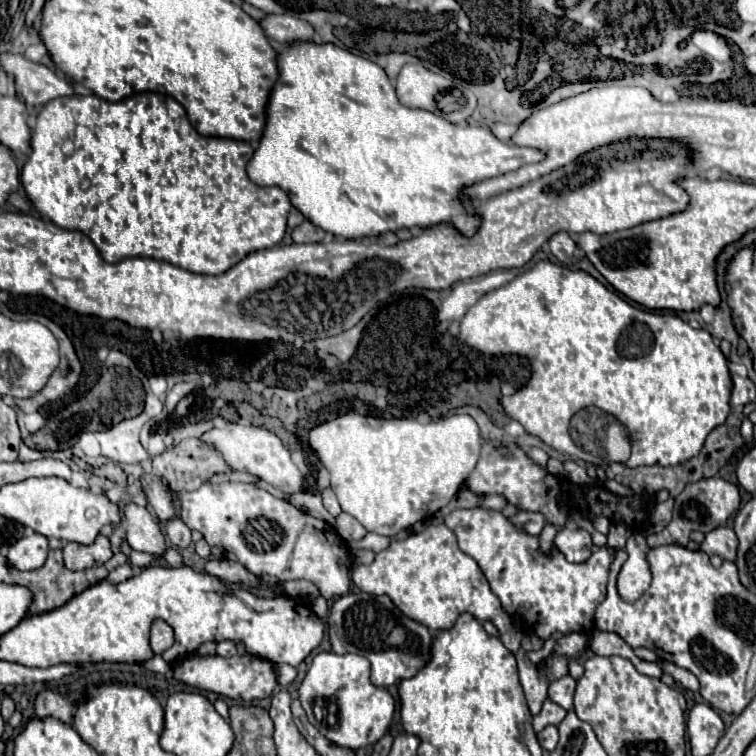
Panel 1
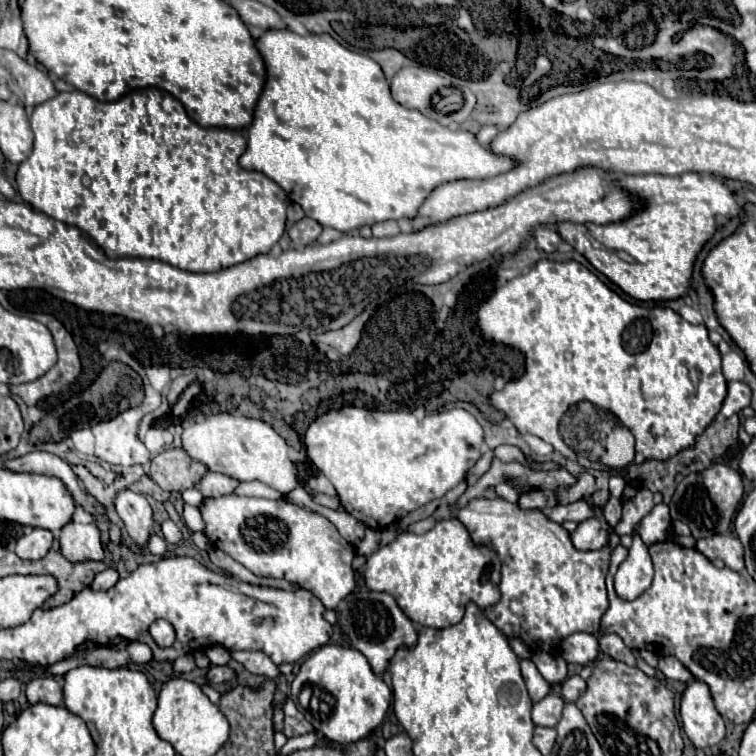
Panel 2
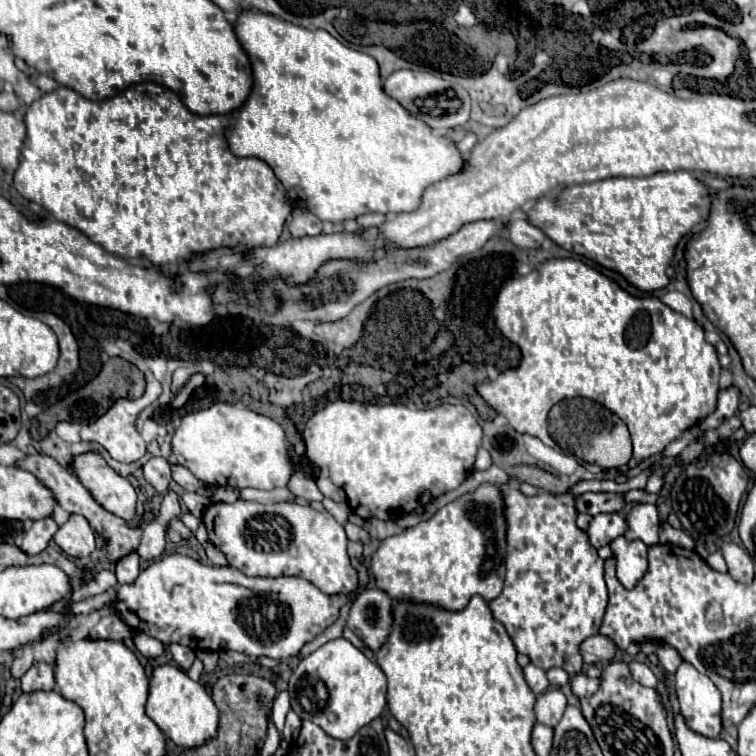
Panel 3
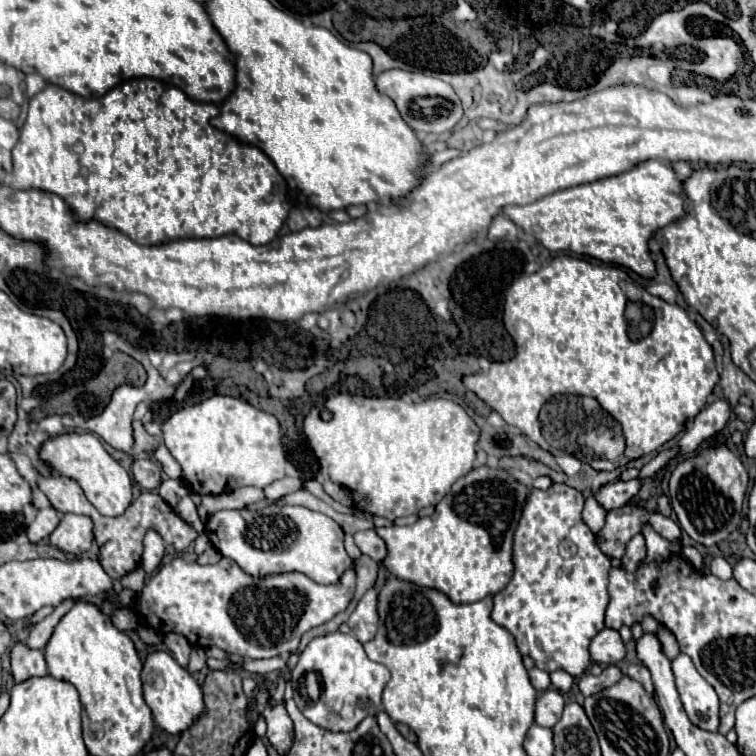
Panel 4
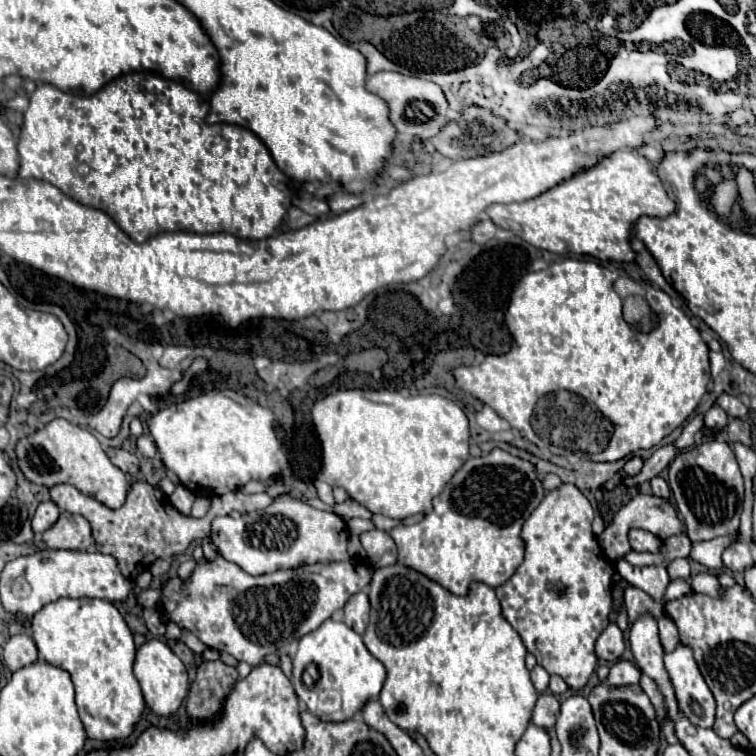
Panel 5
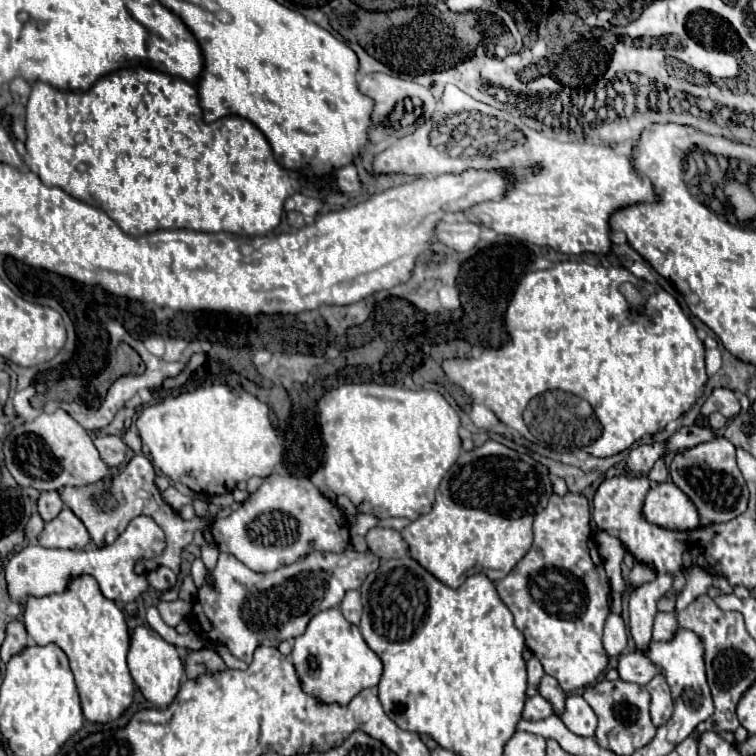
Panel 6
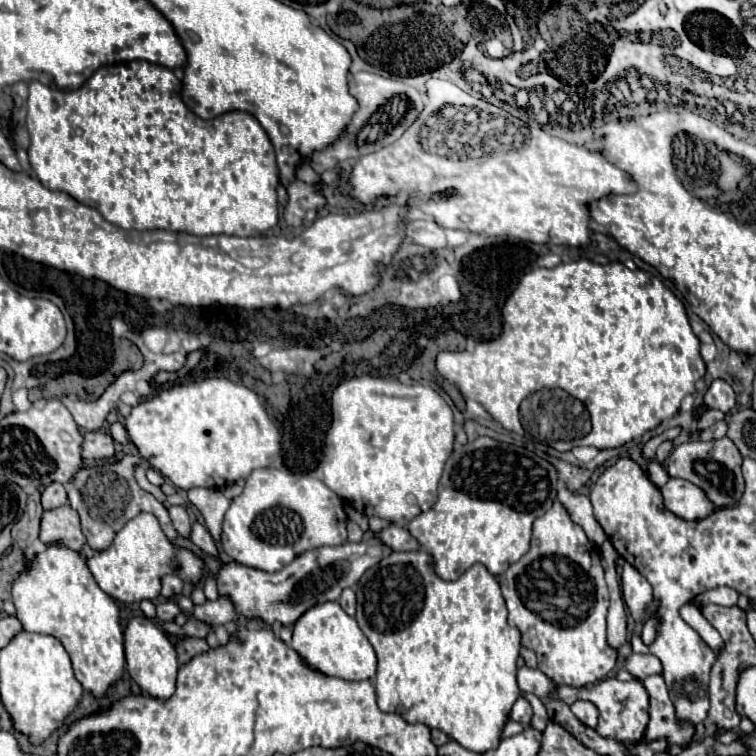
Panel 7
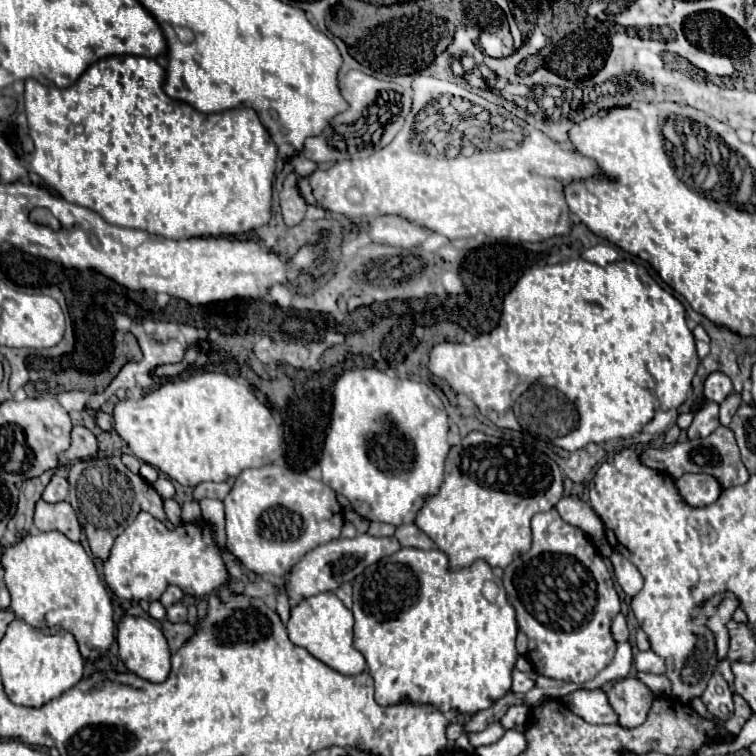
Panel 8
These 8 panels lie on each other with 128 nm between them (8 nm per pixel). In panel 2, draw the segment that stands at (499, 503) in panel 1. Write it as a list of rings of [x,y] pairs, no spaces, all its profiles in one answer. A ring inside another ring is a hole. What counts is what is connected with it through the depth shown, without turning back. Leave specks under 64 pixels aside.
[[[504,482],[498,484],[494,490],[496,490],[496,496],[498,496],[498,498],[506,498],[508,502],[516,502],[516,500],[520,498],[520,494],[518,494],[512,486],[508,486],[508,484],[504,484]]]

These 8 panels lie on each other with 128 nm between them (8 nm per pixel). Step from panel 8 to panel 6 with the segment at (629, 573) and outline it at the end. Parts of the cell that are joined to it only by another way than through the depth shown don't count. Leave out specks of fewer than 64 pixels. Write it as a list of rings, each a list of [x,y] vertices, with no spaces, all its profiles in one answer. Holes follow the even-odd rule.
[[[658,574],[654,582],[648,582],[640,588],[634,588],[628,596],[630,604],[630,634],[636,642],[636,650],[640,654],[648,652],[652,642],[652,626],[656,616],[656,600],[670,592],[674,584],[672,574]]]

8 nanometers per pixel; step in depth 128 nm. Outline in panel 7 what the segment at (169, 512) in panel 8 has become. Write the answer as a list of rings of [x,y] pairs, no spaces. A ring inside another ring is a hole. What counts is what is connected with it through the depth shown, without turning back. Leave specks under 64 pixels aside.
[[[170,506],[168,510],[170,510],[170,518],[172,518],[174,528],[176,528],[184,538],[188,538],[188,536],[190,536],[190,518],[188,518],[186,508],[182,508],[182,506]]]

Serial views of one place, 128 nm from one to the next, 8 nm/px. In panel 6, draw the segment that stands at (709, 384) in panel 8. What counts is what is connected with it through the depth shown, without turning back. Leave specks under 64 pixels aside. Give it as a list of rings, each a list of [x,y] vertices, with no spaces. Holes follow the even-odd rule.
[[[716,388],[702,406],[702,416],[710,416],[712,412],[720,412],[726,418],[734,418],[740,414],[740,402],[732,390]]]

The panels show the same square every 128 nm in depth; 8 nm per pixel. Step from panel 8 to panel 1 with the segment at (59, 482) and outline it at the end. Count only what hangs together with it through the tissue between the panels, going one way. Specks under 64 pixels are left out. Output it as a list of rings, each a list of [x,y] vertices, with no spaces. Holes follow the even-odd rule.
[[[32,534],[32,536],[24,536],[16,544],[12,544],[6,558],[16,570],[28,572],[28,570],[42,568],[44,560],[46,560],[46,554],[48,554],[46,536]]]

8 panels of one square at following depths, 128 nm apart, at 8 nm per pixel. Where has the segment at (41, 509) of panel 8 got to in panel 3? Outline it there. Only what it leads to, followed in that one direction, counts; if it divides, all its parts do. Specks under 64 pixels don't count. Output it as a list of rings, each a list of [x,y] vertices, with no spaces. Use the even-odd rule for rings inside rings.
[[[72,514],[70,520],[54,534],[54,542],[72,558],[86,558],[96,550],[96,536],[84,516]]]

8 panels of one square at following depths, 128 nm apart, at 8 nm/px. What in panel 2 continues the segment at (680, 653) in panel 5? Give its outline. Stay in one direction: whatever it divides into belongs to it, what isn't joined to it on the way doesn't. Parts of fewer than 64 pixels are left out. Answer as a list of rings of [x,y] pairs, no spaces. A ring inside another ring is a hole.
[[[694,680],[686,686],[680,704],[682,728],[694,748],[712,748],[724,738],[724,720],[716,712],[710,690],[704,682]]]

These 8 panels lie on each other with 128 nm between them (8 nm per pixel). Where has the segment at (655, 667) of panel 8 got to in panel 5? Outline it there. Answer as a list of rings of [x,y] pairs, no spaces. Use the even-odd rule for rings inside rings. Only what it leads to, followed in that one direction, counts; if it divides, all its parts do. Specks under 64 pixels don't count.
[[[618,660],[616,664],[610,666],[610,674],[602,684],[606,686],[628,686],[628,684],[638,684],[640,680],[640,668],[636,664],[630,664],[626,660]]]

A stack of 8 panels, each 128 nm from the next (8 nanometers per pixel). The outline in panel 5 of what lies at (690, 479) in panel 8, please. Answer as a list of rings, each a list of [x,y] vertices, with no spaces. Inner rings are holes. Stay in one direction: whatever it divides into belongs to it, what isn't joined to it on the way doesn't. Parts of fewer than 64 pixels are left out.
[[[634,494],[634,498],[624,504],[616,514],[614,518],[610,520],[610,524],[606,526],[606,530],[602,532],[602,536],[598,536],[598,542],[602,546],[602,550],[606,552],[606,556],[616,562],[618,558],[624,558],[628,552],[630,552],[630,544],[628,544],[628,532],[632,528],[642,528],[642,530],[648,530],[652,532],[654,536],[658,538],[668,538],[668,536],[674,536],[674,534],[682,534],[684,532],[684,526],[682,526],[682,520],[678,518],[676,514],[676,508],[668,502],[668,500],[662,500],[662,498],[656,498],[656,496],[646,496],[646,494]]]

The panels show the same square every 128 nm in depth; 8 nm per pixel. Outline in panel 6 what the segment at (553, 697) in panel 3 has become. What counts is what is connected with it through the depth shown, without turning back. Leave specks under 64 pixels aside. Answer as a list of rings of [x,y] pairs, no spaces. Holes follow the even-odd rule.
[[[532,696],[526,700],[526,706],[524,706],[524,720],[544,720],[544,718],[550,718],[554,714],[554,708],[552,708],[552,702],[542,698],[542,696]]]

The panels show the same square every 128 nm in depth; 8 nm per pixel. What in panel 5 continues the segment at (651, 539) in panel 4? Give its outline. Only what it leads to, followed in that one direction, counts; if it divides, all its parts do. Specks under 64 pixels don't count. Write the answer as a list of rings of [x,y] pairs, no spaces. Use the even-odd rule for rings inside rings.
[[[686,534],[664,538],[660,544],[660,550],[654,554],[626,554],[624,558],[632,566],[668,566],[674,558],[688,556],[690,554],[690,540]]]

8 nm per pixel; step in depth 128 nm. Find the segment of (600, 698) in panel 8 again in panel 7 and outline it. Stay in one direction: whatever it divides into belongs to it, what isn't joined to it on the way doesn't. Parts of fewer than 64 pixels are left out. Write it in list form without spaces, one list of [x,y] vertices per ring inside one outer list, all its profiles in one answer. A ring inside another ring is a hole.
[[[578,700],[570,706],[570,710],[574,712],[574,716],[584,724],[584,726],[590,726],[590,728],[596,728],[598,724],[598,710],[592,702],[584,702],[584,700]]]

